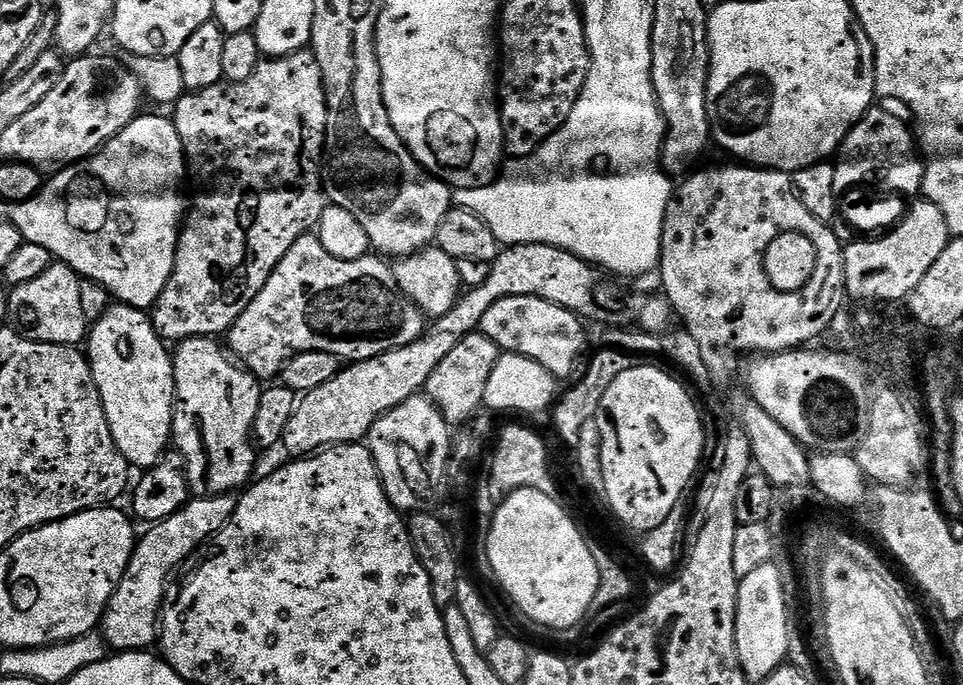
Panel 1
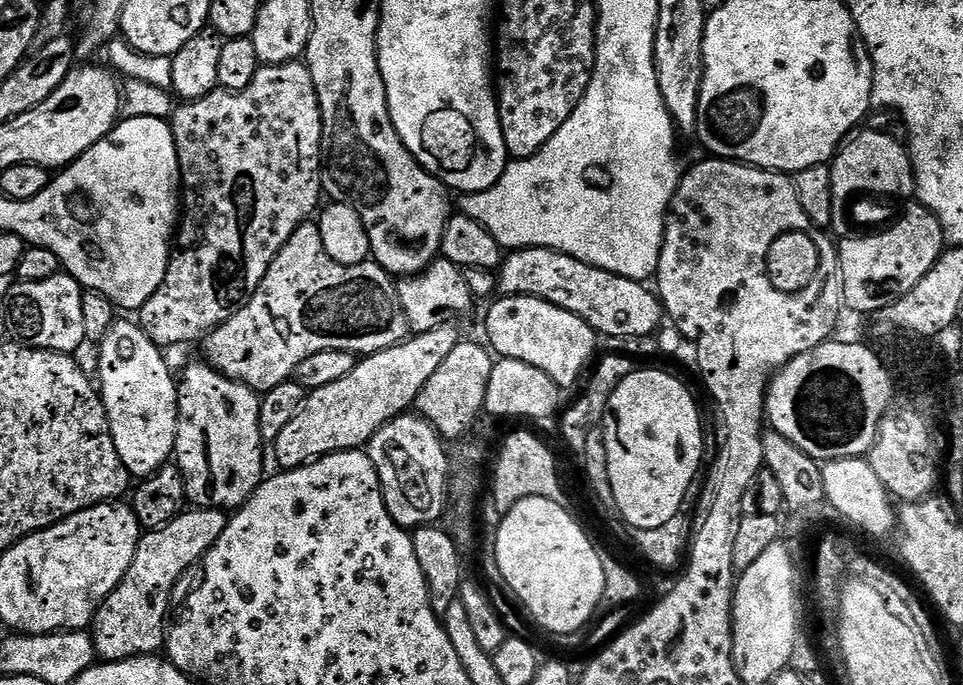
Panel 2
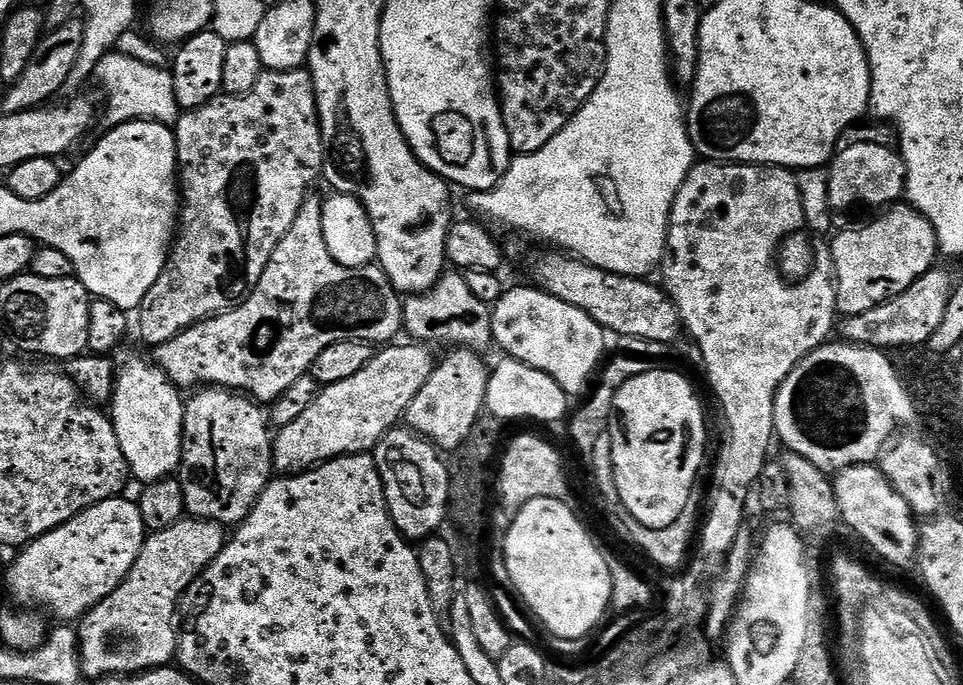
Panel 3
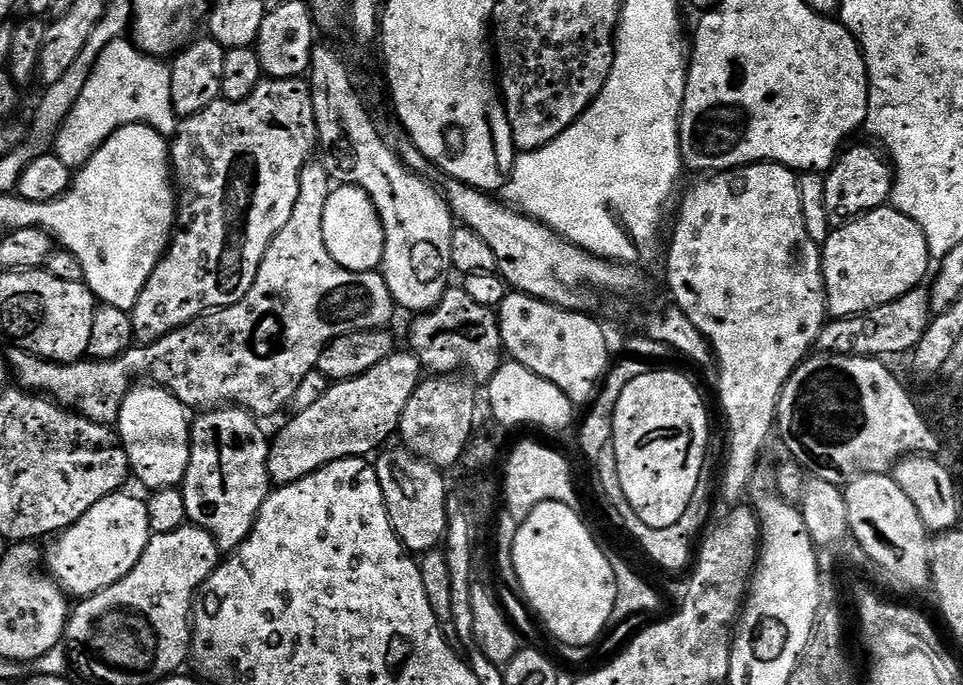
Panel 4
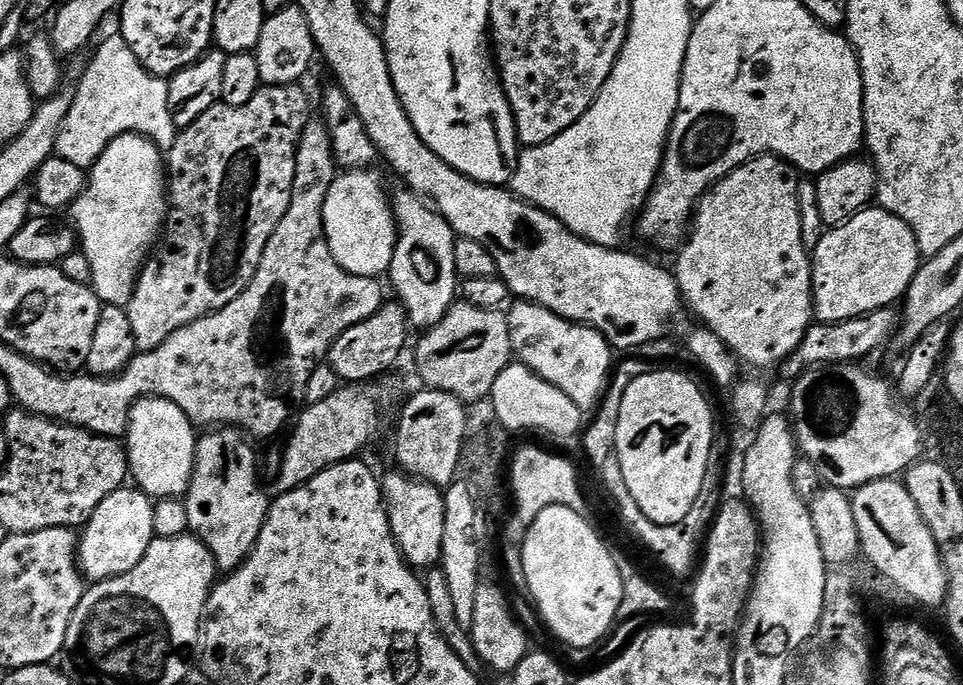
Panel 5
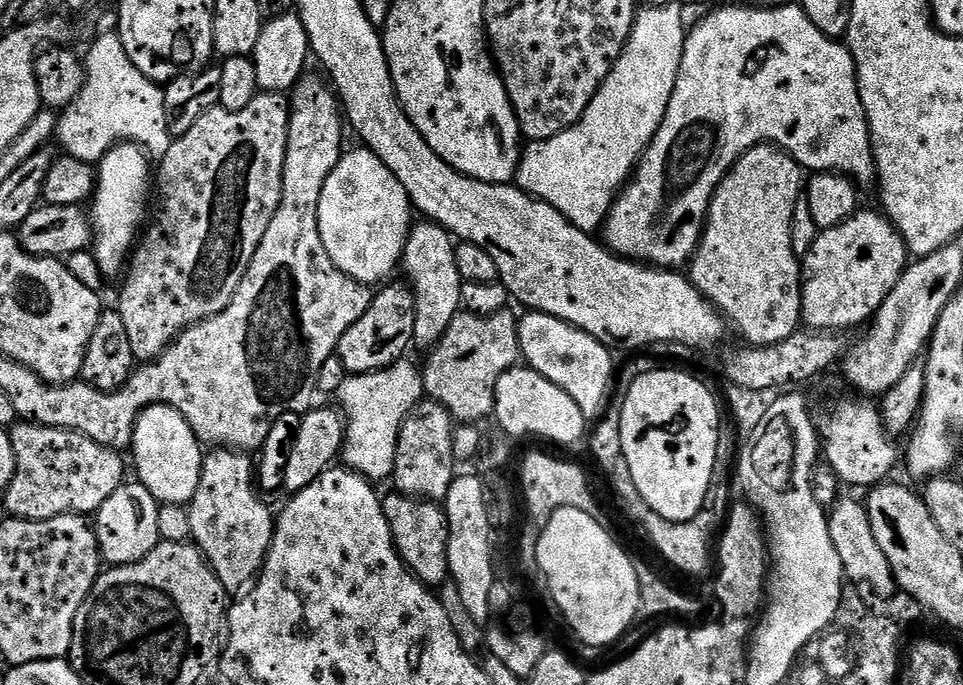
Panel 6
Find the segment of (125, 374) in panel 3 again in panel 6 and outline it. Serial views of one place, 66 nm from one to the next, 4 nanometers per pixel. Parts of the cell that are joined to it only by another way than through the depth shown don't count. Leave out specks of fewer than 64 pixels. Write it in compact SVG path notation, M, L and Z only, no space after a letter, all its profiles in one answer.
M155 404L143 412L132 435L130 455L136 463L135 479L146 486L146 490L150 490L161 504L187 506L192 503L202 478L205 453L194 430L178 410L168 404Z

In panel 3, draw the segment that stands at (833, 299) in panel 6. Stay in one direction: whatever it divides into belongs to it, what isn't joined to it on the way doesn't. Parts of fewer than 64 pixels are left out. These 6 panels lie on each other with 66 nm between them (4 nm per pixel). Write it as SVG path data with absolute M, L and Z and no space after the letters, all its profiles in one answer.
M907 202L897 203L880 215L884 214L861 228L837 231L831 237L830 255L836 271L836 310L841 317L874 310L874 306L902 294L906 286L918 282L918 278L922 278L922 274L929 272L937 263L934 226L930 226L925 216Z

